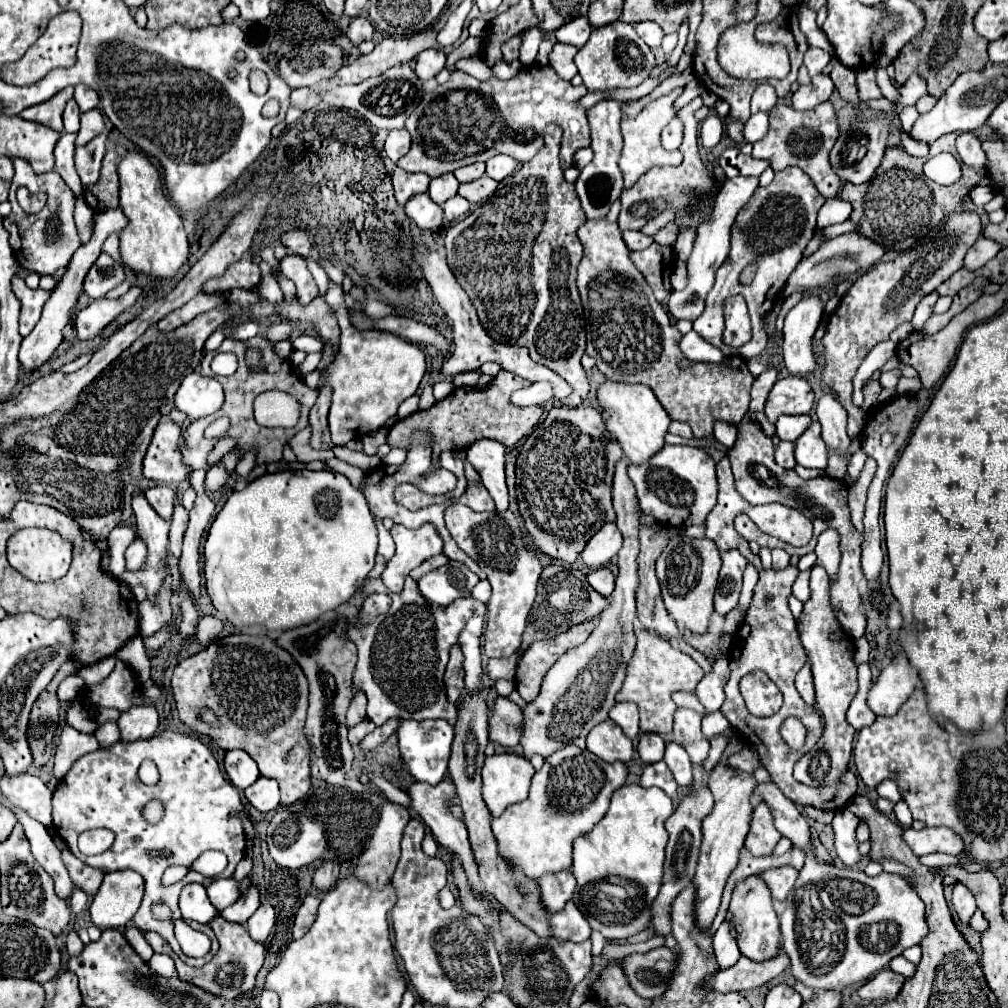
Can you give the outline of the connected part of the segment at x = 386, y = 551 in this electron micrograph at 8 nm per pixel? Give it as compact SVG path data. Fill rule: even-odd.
M376 519L376 527L378 527L378 539L380 539L380 545L378 545L378 553L384 557L384 559L390 559L394 555L394 541L390 537L390 533L384 529L382 521Z

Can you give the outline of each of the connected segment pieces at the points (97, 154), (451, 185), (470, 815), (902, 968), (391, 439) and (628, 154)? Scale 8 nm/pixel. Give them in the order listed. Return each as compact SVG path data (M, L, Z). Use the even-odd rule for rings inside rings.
M102 133L102 135L94 137L88 145L76 147L76 169L78 169L78 175L82 179L82 185L92 185L98 181L100 163L102 163L102 157L106 153L104 143L106 143L106 135Z
M446 173L446 175L440 175L440 177L436 177L436 179L430 181L428 195L430 195L430 199L432 199L434 203L444 205L450 197L456 195L458 185L460 185L460 183L456 181L456 177L454 177L452 173Z
M482 693L478 695L464 695L464 705L458 709L458 721L456 721L456 735L452 743L452 757L450 757L450 775L456 787L456 795L460 801L460 807L464 811L464 823L470 833L470 845L476 857L476 863L480 867L480 879L490 895L496 897L500 905L506 907L520 923L530 927L536 935L540 937L550 937L550 927L548 927L548 913L540 905L540 887L538 881L534 883L532 879L526 879L522 871L514 871L498 853L496 839L490 829L492 815L486 809L486 803L482 799L482 763L484 763L484 747L488 743L488 717L486 717L486 699Z
M900 955L900 957L894 957L894 959L890 961L890 969L894 969L896 973L900 973L900 975L904 975L904 977L912 977L912 975L916 973L916 965L910 963L908 959L904 959L902 955Z
M498 371L498 375L492 379L492 383L486 389L476 387L458 387L454 389L446 399L434 403L426 411L416 411L410 417L396 421L390 427L388 433L388 445L390 447L404 447L410 445L410 435L414 429L428 429L434 433L434 469L438 469L438 455L442 451L464 451L470 447L470 443L478 439L494 439L500 441L506 447L514 447L524 435L528 435L534 425L538 425L542 417L542 405L530 405L530 407L518 407L510 403L510 395L516 389L528 387L532 383L526 383L524 379L518 379L512 371ZM476 391L484 391L476 395Z
M677 87L668 95L658 97L650 101L636 117L624 117L622 119L622 137L624 137L624 149L620 157L620 169L624 173L624 189L630 189L648 169L656 165L678 165L682 161L682 155L679 150L670 153L662 147L660 143L660 131L670 123L670 119L676 117L674 111L674 102L683 92L682 87Z

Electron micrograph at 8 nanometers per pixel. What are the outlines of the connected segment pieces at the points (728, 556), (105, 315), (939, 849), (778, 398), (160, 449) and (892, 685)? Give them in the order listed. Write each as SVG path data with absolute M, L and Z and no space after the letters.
M736 549L722 553L722 569L718 577L718 589L714 595L714 611L718 615L724 617L736 607L742 589L742 573L746 565L748 561Z
M132 287L120 299L96 299L86 309L78 311L78 317L76 317L78 339L86 341L86 339L98 337L106 325L110 325L120 313L128 311L136 303L140 293L142 293L140 287Z
M924 827L920 831L904 829L904 843L920 857L930 853L948 853L960 855L962 853L962 839L946 827Z
M788 375L784 379L778 379L778 383L772 387L764 413L770 419L770 423L776 423L780 415L810 413L812 405L814 391L808 385L808 381L804 377Z
M166 419L156 427L150 447L144 455L142 473L146 479L162 483L180 483L188 477L188 467L184 467L178 449L180 439L182 431L174 421Z
M898 655L882 669L880 677L874 681L866 703L876 715L894 715L918 683L918 673L908 665L904 655Z

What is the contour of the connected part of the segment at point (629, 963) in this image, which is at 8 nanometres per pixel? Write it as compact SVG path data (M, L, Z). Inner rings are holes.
M652 949L644 955L628 955L624 961L626 977L640 997L656 999L666 993L670 973L674 973L674 959L678 949Z

